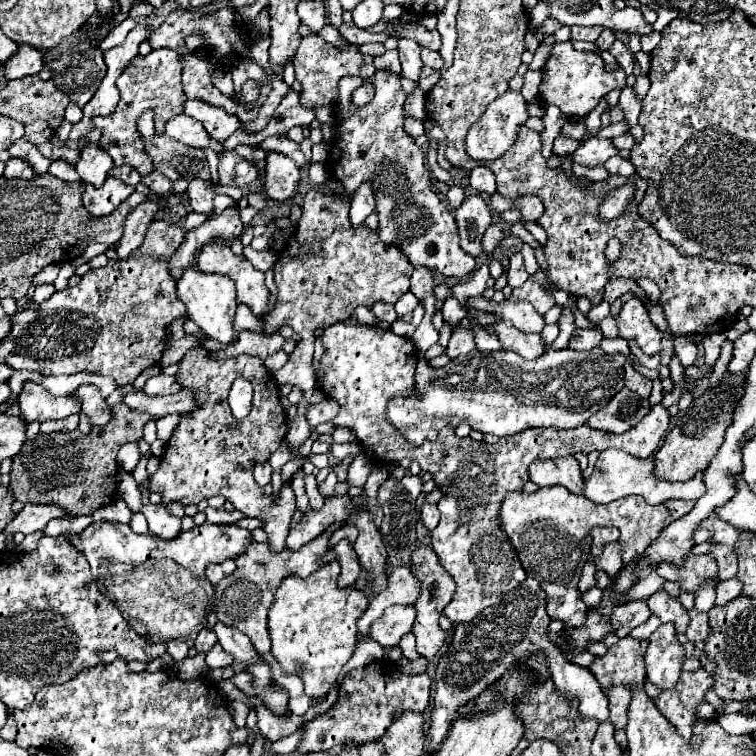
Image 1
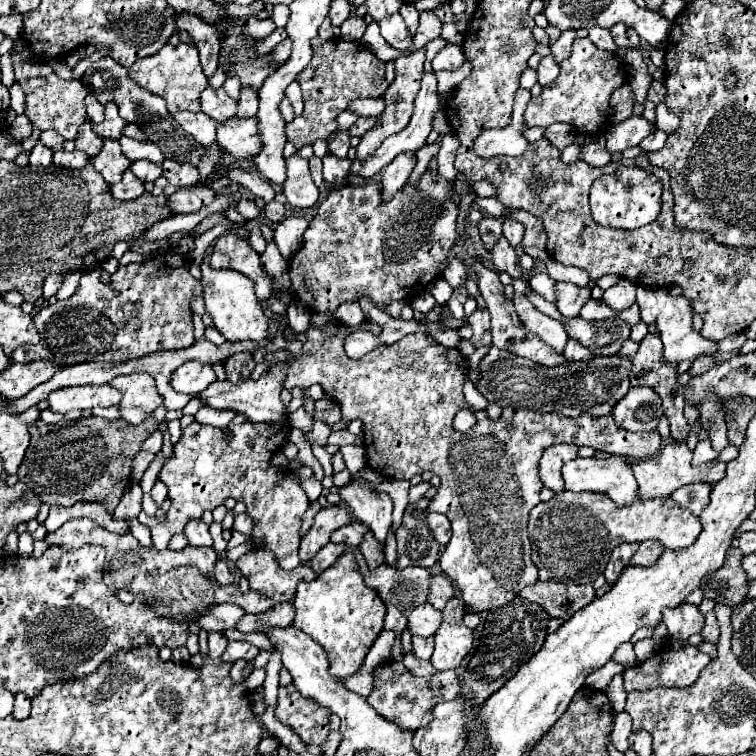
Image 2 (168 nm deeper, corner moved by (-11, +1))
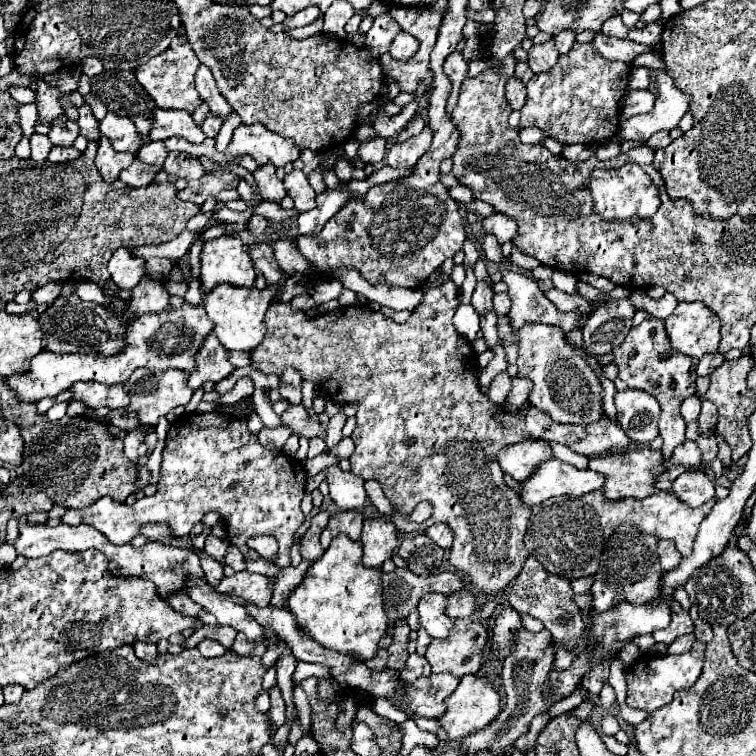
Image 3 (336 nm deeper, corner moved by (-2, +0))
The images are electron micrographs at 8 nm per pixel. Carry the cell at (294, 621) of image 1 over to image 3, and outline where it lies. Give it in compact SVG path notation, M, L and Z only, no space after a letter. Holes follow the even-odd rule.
M337 535L323 557L311 563L303 581L291 591L287 605L297 623L311 633L311 637L333 651L353 653L363 659L373 659L379 641L387 635L387 613L383 609L381 569L363 567L363 545Z

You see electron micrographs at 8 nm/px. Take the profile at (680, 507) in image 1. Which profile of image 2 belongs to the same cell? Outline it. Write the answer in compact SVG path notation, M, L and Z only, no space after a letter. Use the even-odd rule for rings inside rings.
M688 484L678 488L672 498L678 506L688 508L692 514L700 514L710 502L710 492L712 484Z

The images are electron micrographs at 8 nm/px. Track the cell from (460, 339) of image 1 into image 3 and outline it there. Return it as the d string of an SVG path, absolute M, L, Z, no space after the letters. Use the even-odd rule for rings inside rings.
M477 281L477 287L475 287L475 293L473 293L473 307L483 313L483 311L489 311L493 309L493 283L491 281Z

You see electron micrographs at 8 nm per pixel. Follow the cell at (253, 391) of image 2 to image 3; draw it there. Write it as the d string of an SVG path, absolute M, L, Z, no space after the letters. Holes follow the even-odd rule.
M297 405L297 407L291 407L289 411L285 411L283 417L281 417L281 423L289 425L293 429L293 433L299 435L299 437L311 439L311 437L319 437L323 433L321 423L311 419L303 405Z

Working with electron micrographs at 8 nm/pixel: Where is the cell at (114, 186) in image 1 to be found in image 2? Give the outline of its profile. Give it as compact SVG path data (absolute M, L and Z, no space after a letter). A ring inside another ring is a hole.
M126 170L122 180L118 184L110 186L110 192L112 192L112 198L126 202L126 200L134 200L140 194L144 194L144 184L130 170Z

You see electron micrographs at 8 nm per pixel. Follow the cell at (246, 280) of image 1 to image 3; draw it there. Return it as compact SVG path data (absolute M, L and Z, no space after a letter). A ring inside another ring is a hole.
M235 235L209 239L201 251L199 281L203 293L211 291L211 287L217 287L219 283L229 283L233 287L253 287L255 269L243 241Z

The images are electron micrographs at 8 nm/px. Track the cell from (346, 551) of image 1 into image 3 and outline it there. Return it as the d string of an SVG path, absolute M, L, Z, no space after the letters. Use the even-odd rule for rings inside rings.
M367 519L363 525L363 565L365 567L381 567L399 547L397 529L391 521L385 519Z

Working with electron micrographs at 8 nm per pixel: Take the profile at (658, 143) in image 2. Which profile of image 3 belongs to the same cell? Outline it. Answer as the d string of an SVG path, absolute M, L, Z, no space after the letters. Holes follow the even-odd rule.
M659 131L659 133L655 133L655 135L647 141L647 145L653 147L653 149L663 149L663 147L667 147L671 141L673 141L673 139L671 139L671 135L669 135L667 131Z

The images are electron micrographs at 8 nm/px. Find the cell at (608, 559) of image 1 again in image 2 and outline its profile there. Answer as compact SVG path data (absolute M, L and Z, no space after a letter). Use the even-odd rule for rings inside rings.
M648 540L648 542L642 542L636 550L636 554L632 554L630 558L630 564L638 564L638 566L650 566L658 560L658 556L664 552L664 546L660 542L654 542L654 540Z

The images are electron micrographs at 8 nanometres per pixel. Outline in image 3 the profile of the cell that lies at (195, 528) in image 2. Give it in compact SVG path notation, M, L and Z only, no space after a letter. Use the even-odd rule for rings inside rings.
M209 535L203 551L205 551L207 555L215 557L215 559L225 559L225 555L227 555L227 547L229 547L227 541L221 541L221 539L217 539L215 535Z

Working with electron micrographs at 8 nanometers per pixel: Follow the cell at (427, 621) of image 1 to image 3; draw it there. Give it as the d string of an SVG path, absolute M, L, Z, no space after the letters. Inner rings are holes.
M457 619L455 629L447 639L433 639L425 659L431 665L431 673L451 673L455 677L465 677L469 673L477 673L485 663L485 645L489 641L489 633L483 621L473 623L471 619Z

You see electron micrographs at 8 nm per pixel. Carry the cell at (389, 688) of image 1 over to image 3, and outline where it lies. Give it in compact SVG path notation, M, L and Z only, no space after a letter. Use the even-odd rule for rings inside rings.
M439 673L431 677L421 677L413 683L403 683L401 695L401 709L407 715L417 717L439 717L447 707L443 707L445 699L455 691L459 679L451 673Z

